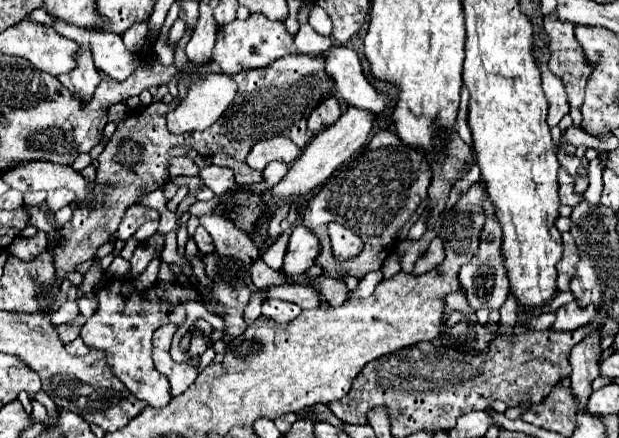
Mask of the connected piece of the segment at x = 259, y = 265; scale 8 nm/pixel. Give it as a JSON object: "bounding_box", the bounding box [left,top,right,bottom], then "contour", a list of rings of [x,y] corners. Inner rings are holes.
{"bounding_box":[245,259,293,289],"contour":[[[262,259],[254,263],[248,271],[246,270],[245,275],[247,275],[247,272],[254,286],[258,289],[271,285],[293,284],[286,281],[282,272],[270,268]]]}

